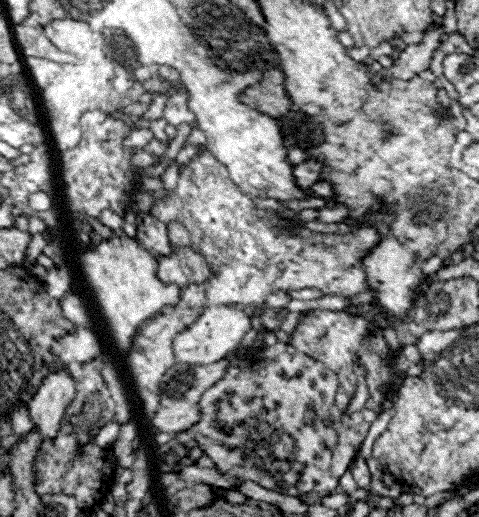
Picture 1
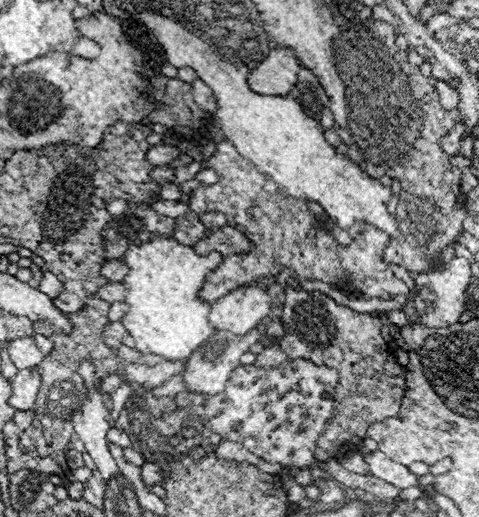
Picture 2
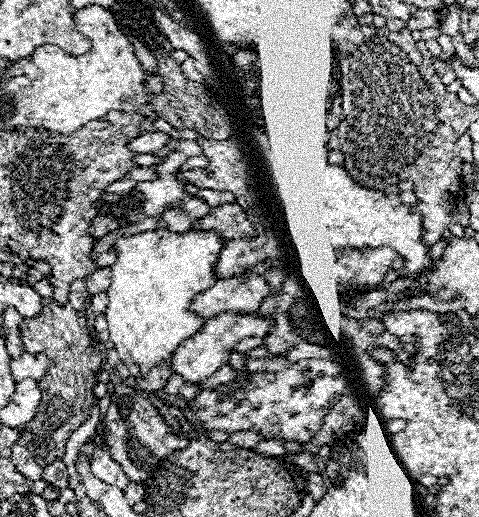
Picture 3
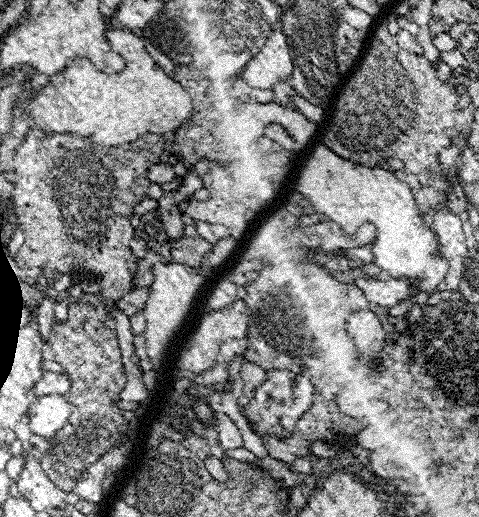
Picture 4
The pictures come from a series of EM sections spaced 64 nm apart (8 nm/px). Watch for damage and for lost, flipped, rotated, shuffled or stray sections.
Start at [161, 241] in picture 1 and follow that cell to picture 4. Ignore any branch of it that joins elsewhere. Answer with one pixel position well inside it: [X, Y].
[189, 252]

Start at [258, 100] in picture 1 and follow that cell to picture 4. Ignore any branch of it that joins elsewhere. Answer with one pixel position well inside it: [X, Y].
[264, 70]

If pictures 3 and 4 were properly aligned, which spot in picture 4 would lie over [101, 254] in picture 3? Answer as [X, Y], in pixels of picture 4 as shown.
[137, 280]

